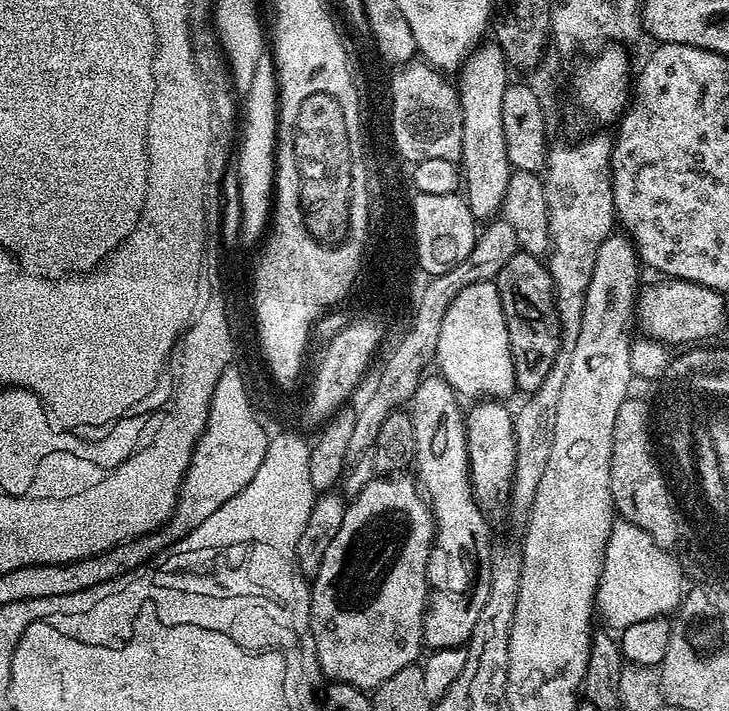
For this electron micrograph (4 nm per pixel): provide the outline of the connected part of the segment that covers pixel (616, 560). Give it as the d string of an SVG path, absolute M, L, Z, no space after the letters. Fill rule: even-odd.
M629 520L613 523L604 551L604 569L596 588L595 607L599 619L601 616L610 627L623 630L636 622L671 613L679 608L686 591L684 578L686 572L681 561L669 549L659 548L646 530L634 526Z

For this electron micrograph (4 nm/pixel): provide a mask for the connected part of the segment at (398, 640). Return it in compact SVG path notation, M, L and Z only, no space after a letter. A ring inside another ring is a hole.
M400 475L373 478L351 501L353 504L345 507L344 521L334 534L334 542L326 546L322 566L311 581L316 663L329 681L375 690L382 682L394 678L398 670L421 659L424 616L430 597L428 554L434 542L434 517L419 483L411 475Z

